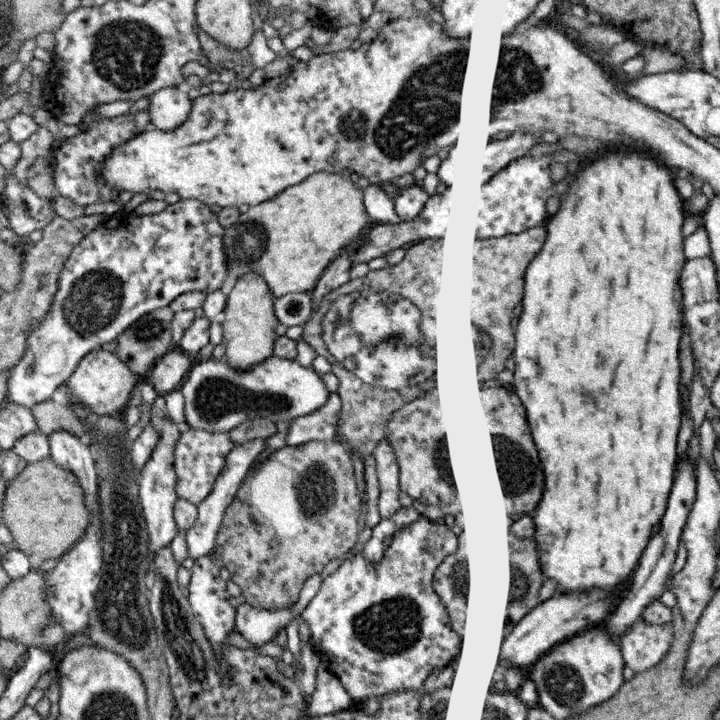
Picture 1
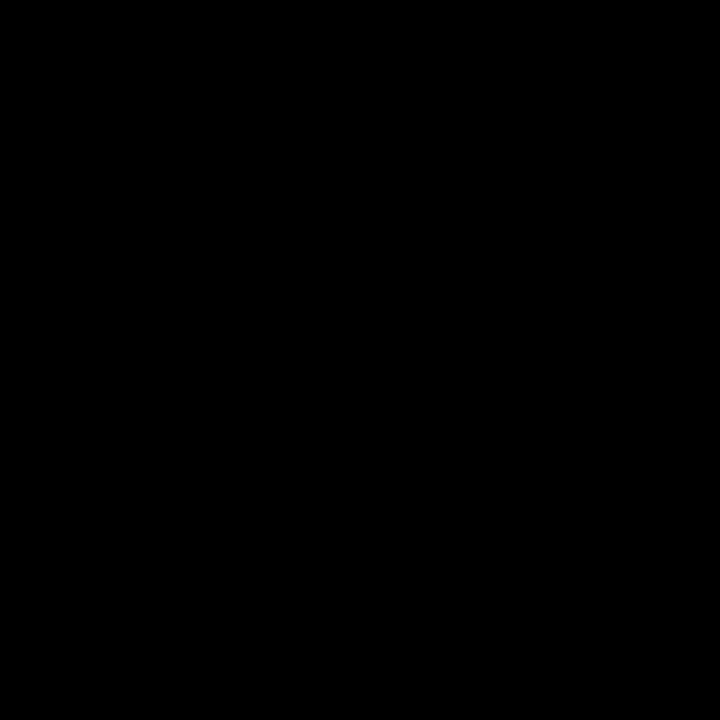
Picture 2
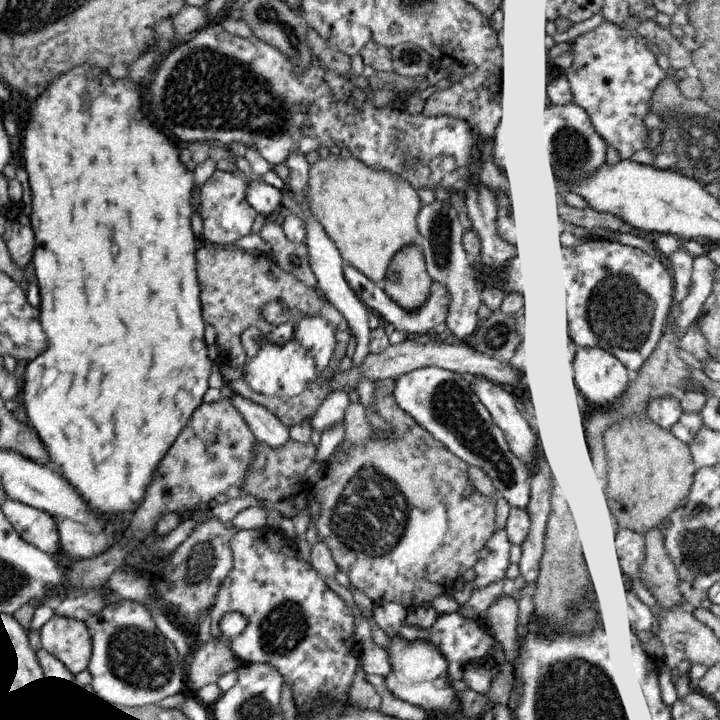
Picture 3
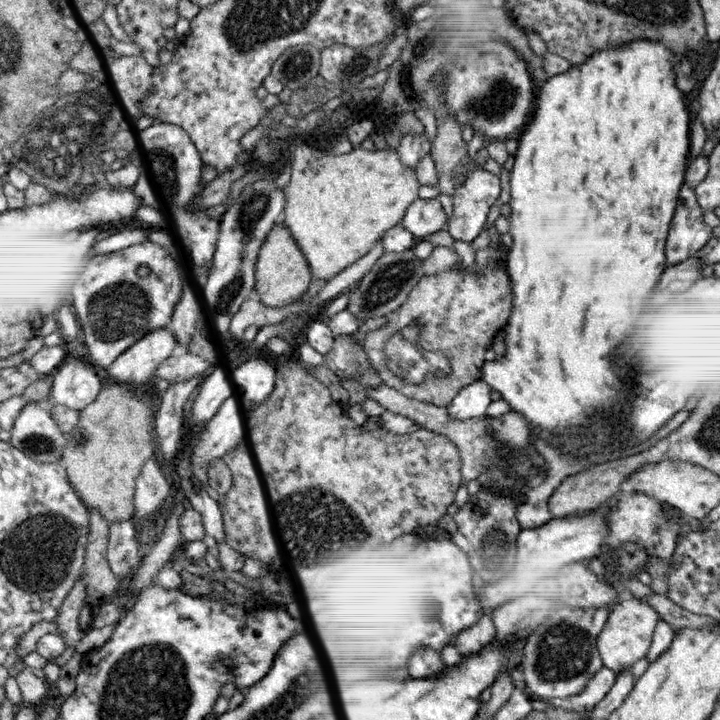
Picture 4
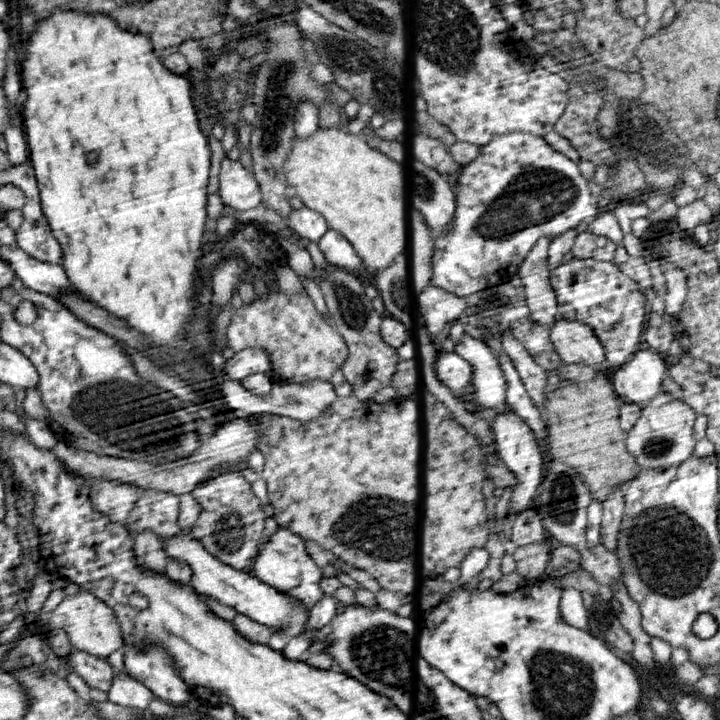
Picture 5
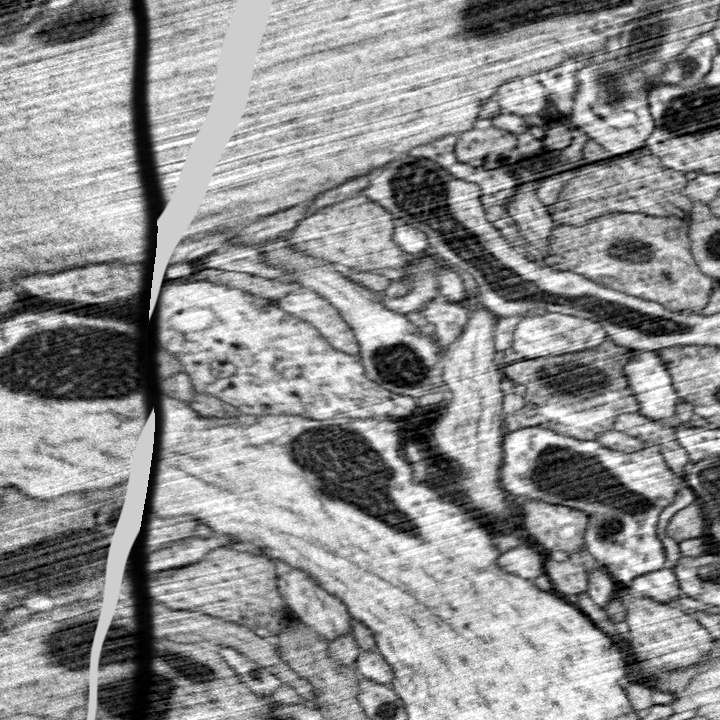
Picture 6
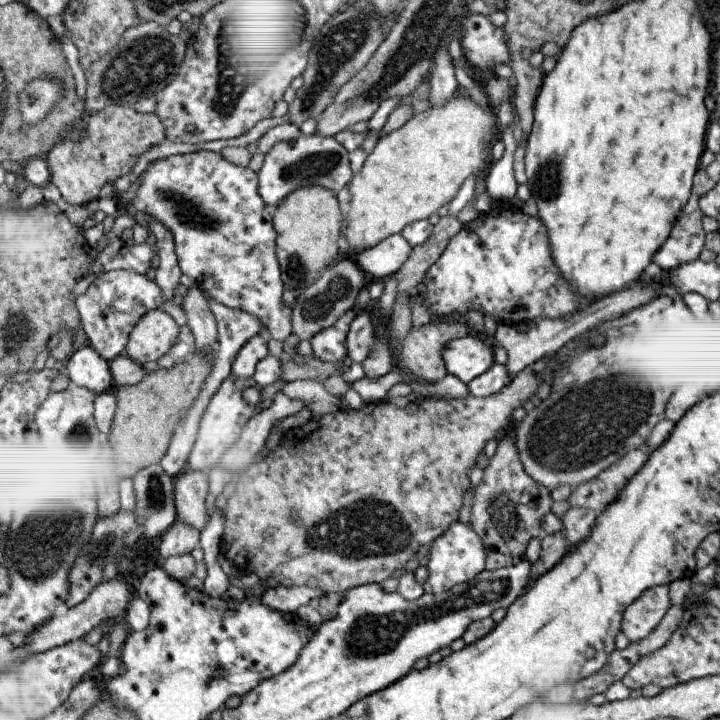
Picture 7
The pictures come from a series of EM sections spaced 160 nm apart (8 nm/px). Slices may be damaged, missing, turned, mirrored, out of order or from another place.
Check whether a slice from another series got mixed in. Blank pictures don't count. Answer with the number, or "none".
6

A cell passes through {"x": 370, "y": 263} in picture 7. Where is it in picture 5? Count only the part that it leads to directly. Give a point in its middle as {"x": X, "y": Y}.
{"x": 338, "y": 252}

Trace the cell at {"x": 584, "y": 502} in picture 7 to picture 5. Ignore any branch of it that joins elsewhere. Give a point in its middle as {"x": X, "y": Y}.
{"x": 117, "y": 503}

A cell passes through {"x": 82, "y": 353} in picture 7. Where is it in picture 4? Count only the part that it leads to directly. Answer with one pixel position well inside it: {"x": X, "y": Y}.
{"x": 76, "y": 386}

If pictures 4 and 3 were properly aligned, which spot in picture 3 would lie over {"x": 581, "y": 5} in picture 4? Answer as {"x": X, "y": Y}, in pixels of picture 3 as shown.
{"x": 116, "y": 6}

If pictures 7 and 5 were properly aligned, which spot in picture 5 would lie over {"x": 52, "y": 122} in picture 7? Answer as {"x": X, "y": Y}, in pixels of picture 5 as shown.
{"x": 658, "y": 122}

